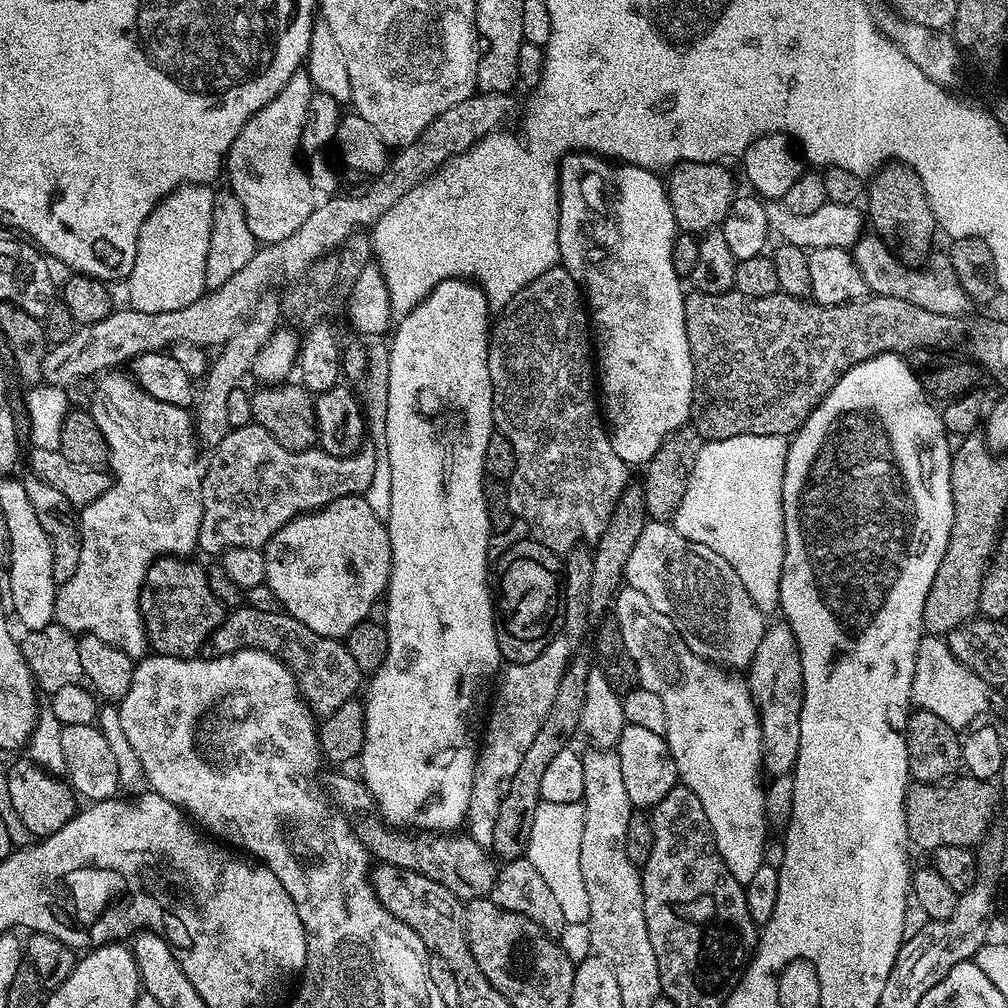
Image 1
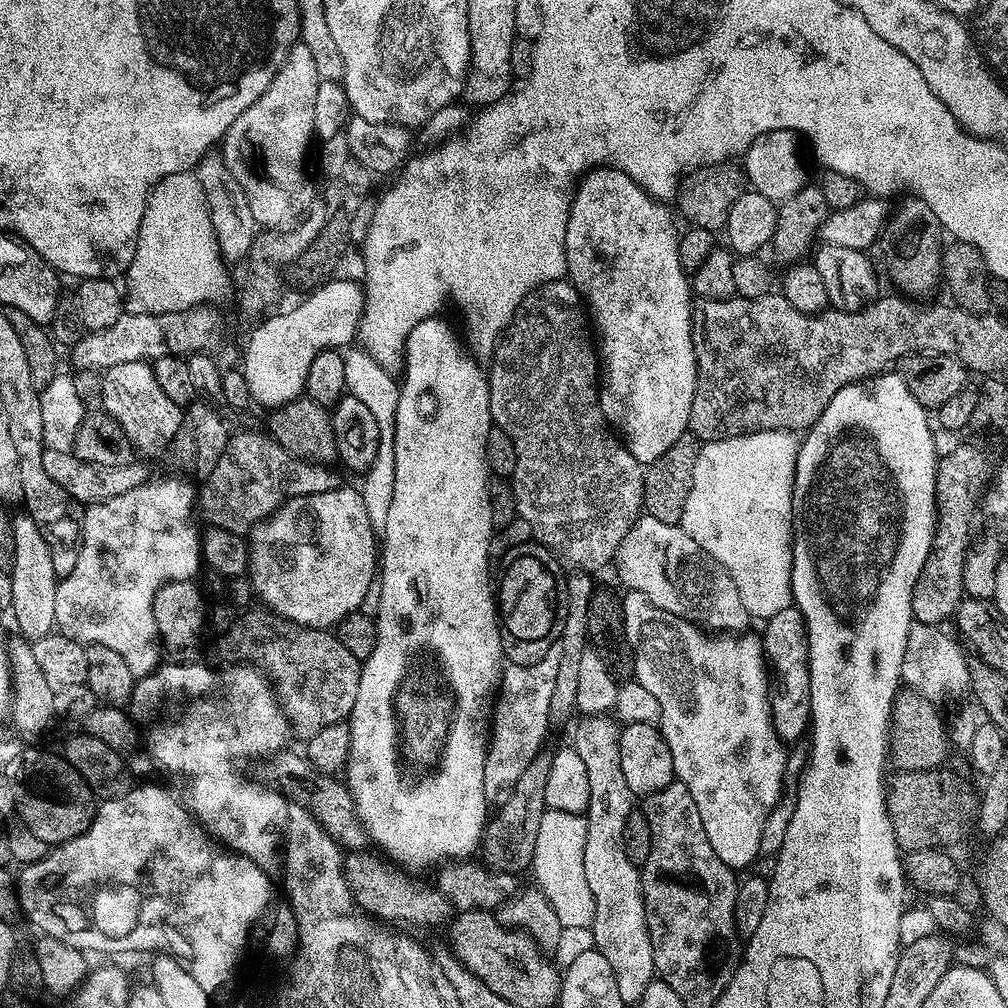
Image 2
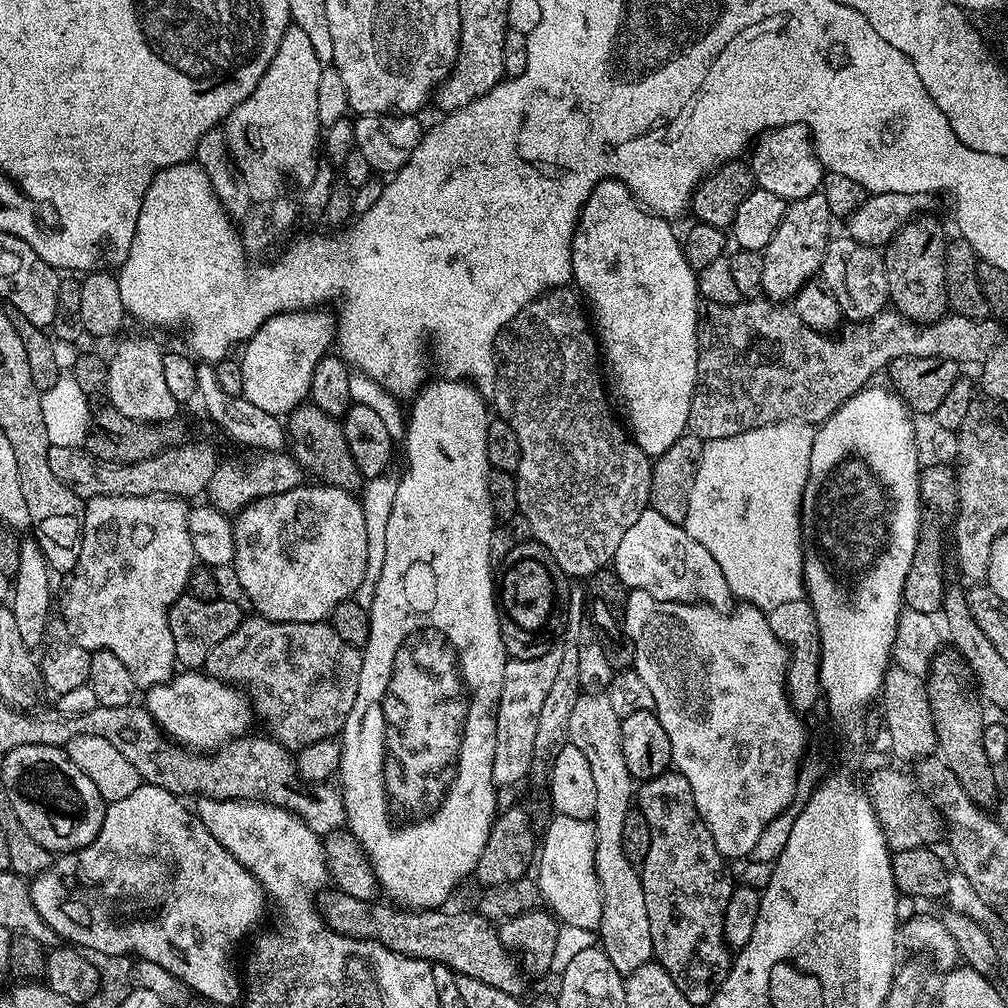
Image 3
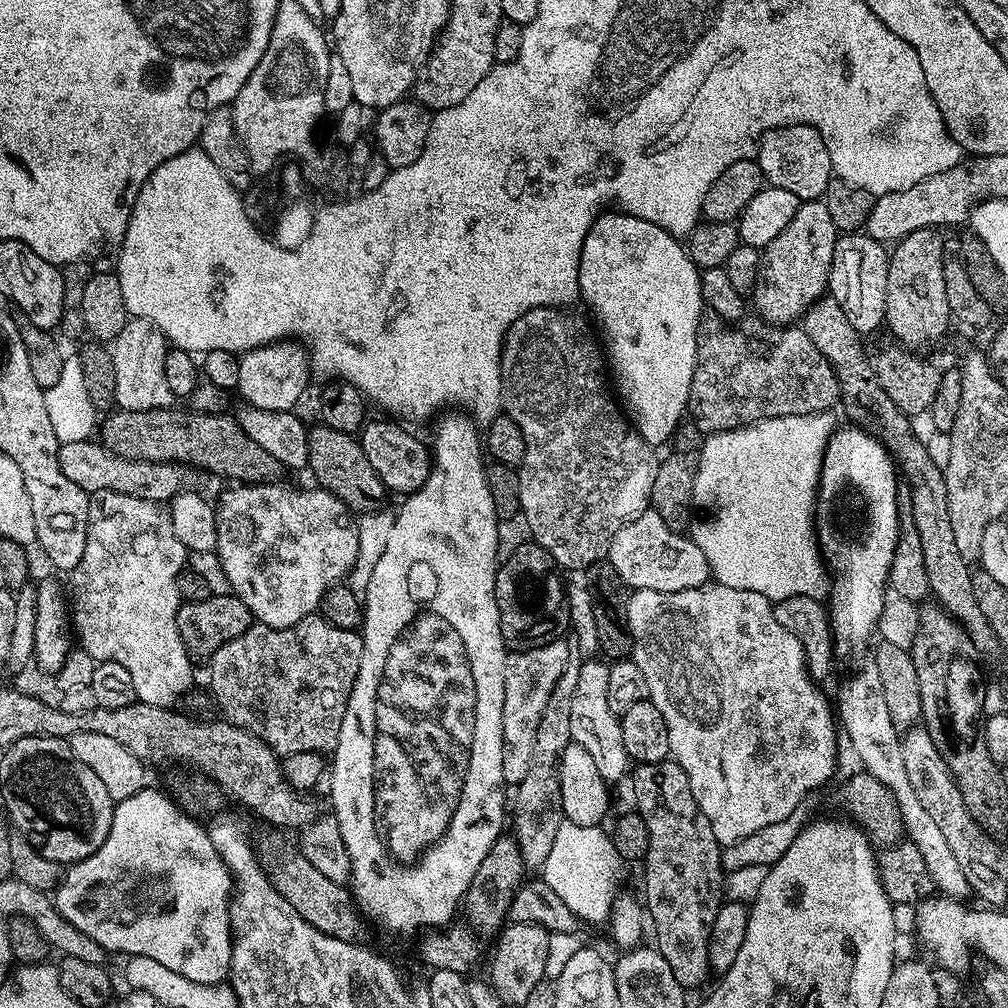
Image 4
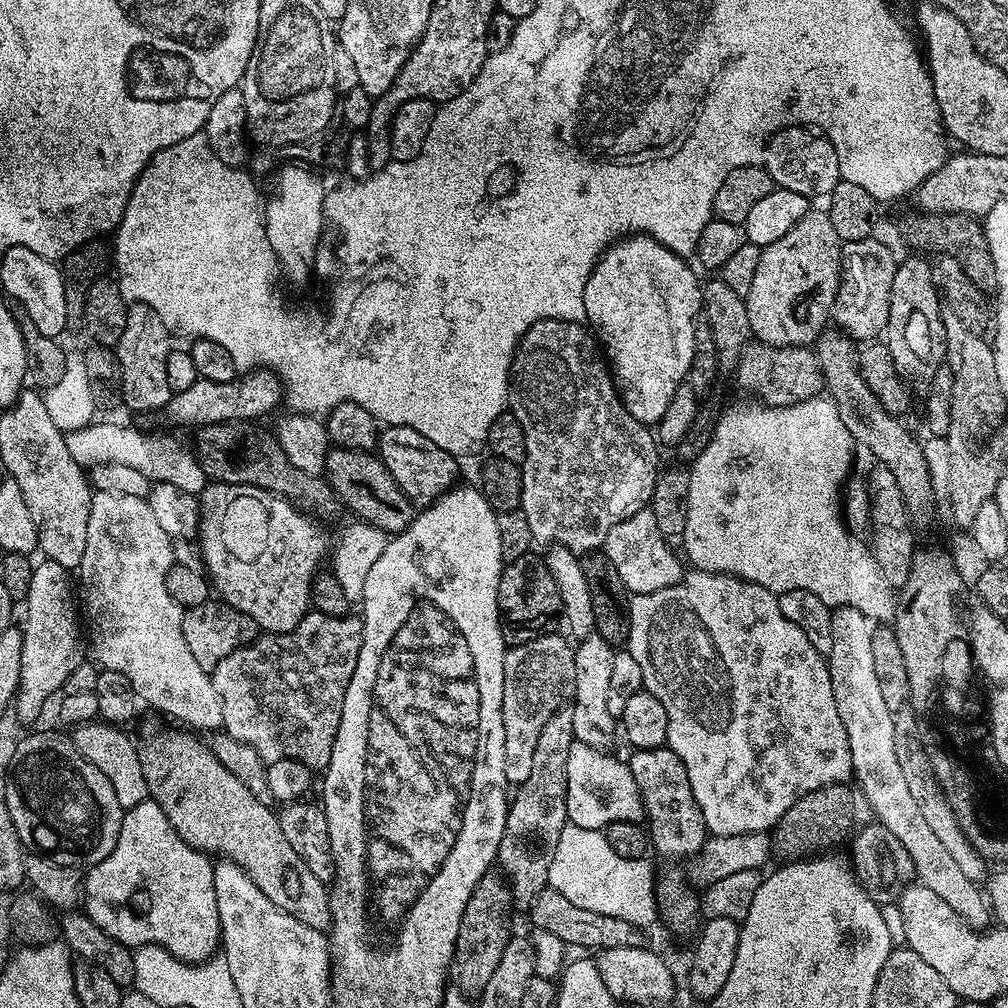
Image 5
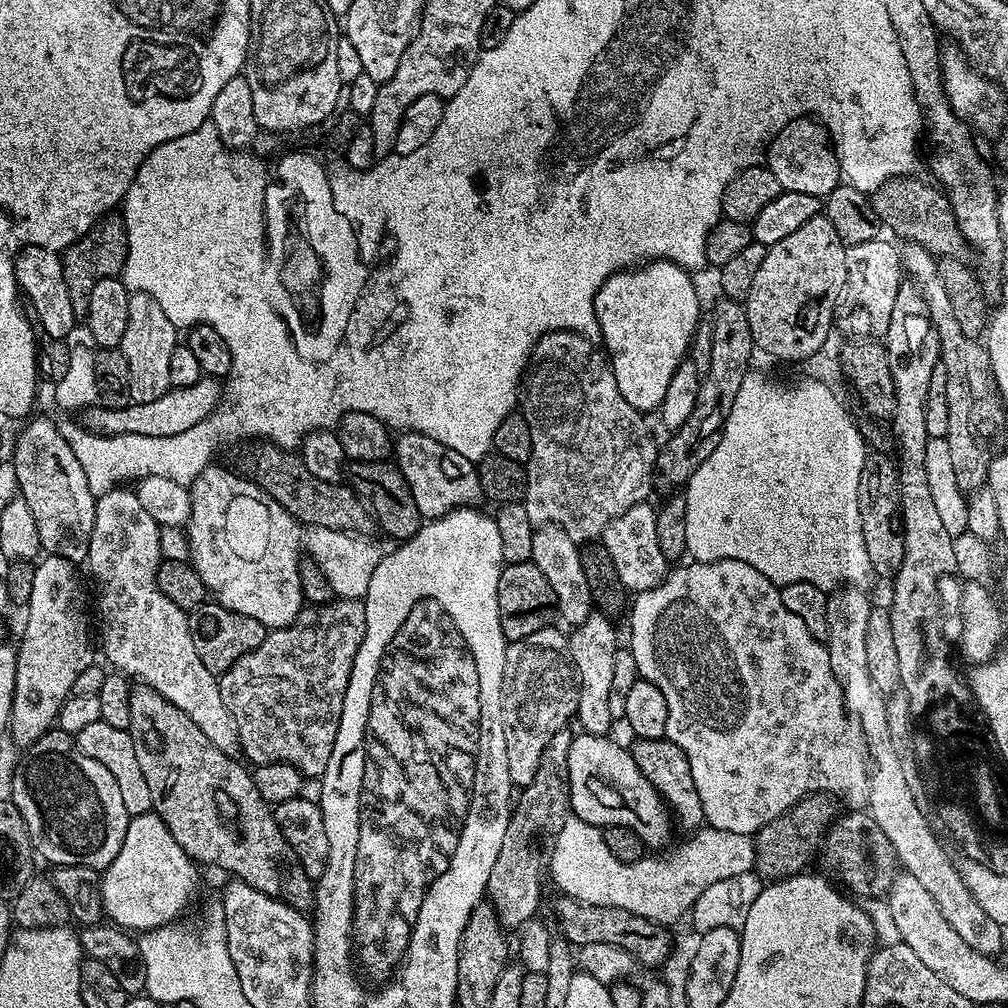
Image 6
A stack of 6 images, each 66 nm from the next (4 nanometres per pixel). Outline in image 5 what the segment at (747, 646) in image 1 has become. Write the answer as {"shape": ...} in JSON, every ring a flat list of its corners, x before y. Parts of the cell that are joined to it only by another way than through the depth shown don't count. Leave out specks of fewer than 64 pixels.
{"shape":[[646,507,641,512,635,512,630,518,618,522,618,526,614,526,610,534,606,534,602,550,608,555,610,562,614,562,618,575,622,577,629,593,638,596,674,586,686,572,681,557,664,541,662,534,658,534,658,522,654,522,651,507]]}

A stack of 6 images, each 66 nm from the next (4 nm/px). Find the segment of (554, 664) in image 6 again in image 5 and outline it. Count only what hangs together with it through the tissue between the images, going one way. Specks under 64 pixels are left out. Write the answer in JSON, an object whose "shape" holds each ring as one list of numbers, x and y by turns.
{"shape":[[539,636,525,644,511,645,504,653,502,726,506,734,506,778,509,785,519,786,530,778,538,734,542,734,542,726,550,722,553,714,565,707,572,691,572,681,576,678,576,653,573,645,561,636]]}

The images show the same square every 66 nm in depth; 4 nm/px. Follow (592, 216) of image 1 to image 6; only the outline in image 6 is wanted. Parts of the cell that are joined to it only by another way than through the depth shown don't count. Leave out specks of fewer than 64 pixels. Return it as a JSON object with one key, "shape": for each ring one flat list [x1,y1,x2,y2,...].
{"shape":[[650,260,637,267,614,273,596,292,594,310,596,311,596,321,600,327,599,339,604,340,602,348,611,363,612,373,618,382,618,390,622,390,622,398,626,398,626,402,630,402,630,406,634,406,645,414,655,413,659,409,662,398,666,398,666,386,670,386,670,378,674,378,674,370,678,370,678,366,689,355,688,347,692,344,692,335,695,334,696,323,700,320,700,296,696,293,696,284,692,281,692,276,693,273,689,269,679,268,669,260]]}

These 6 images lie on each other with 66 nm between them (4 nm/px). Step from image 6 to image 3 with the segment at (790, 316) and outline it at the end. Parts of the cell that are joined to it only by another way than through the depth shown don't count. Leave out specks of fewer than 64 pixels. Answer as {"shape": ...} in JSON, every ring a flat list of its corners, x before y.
{"shape":[[823,191,789,203,778,230,774,230,774,238,770,238,762,253,762,293,767,299,773,302,791,301,800,287,823,269,824,255,833,235,832,223,834,217,830,202,826,202]]}

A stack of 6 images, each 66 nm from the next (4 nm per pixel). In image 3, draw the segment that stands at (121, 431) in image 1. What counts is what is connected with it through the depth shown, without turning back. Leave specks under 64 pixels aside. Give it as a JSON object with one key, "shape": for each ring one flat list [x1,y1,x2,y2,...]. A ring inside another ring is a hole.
{"shape":[[128,340,116,352,116,357,108,360,108,390,106,400,126,418,140,420,144,424,159,424,161,420,175,420,178,401,166,387,166,377,162,374,164,352,152,340],[155,496,108,498,101,504,101,508,85,507,82,546,74,570,67,573,64,593,59,593,58,616,60,612,71,643,91,653,110,650,130,670,137,689,147,690,172,679,177,667,168,607,185,595,190,574,198,564,188,533,190,508,183,499]]}

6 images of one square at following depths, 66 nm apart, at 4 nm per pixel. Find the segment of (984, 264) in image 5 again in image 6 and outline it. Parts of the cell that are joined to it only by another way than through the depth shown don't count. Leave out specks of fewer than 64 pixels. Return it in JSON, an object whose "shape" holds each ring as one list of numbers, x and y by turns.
{"shape":[[916,174,899,176,871,193,870,199,881,225,885,229,893,228,901,236,901,241,922,246,931,256,953,256,965,262,971,261,973,250,958,226,947,195,935,183,927,184,918,177]]}

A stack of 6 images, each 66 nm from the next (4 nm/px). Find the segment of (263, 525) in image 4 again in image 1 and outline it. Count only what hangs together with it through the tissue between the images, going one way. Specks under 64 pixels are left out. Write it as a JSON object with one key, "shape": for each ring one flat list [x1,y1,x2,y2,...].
{"shape":[[363,496,338,498,325,508,317,508,314,512,303,512,301,516,295,516,293,520,286,522,286,526,282,526,282,530,278,530,278,534,274,534,274,538,270,538,270,542,264,545,262,551,266,562,264,583,268,584,270,590,274,590,274,594,280,599,280,608,289,616,298,618,298,622,302,622,302,626,310,626,310,630,314,630,314,634,322,634,343,641,350,634,350,630,354,630,354,626,358,626,363,620,367,620,373,615,372,607,375,606,376,599,379,596,381,599,388,590,388,579,392,569,392,547,390,546,388,526,385,521,378,518,378,514,374,514,374,510,370,510,370,502,366,502]]}

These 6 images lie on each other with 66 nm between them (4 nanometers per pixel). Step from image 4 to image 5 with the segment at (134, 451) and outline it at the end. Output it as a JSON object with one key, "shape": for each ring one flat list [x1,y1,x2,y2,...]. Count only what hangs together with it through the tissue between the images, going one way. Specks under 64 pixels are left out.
{"shape":[[252,422,205,424,195,429,194,455,209,481,221,484,245,484,258,486,275,496,282,496,301,512,313,517,336,516,342,512,340,499,323,476,311,476,306,470,298,470,286,458,275,435,256,432]]}

